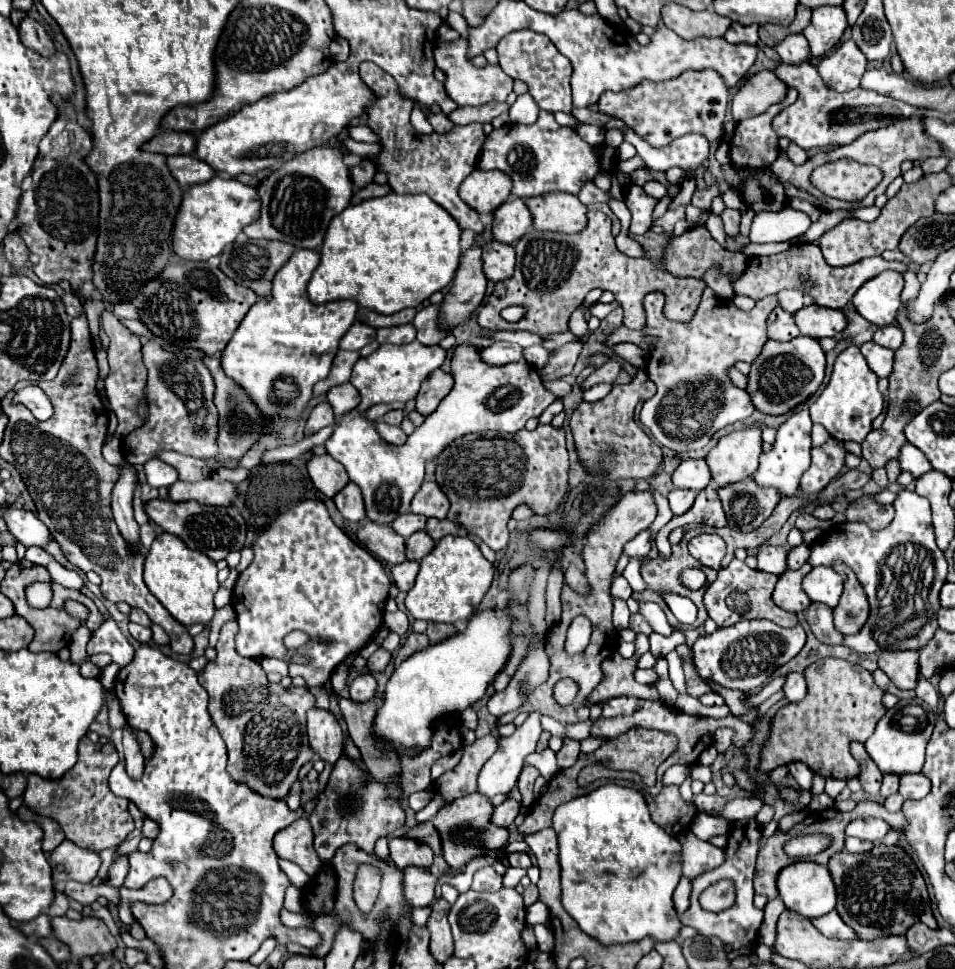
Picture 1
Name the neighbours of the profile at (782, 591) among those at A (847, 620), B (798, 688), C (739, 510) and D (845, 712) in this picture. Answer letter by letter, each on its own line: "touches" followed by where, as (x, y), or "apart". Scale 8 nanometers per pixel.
A: apart
B: apart
C: apart
D: apart

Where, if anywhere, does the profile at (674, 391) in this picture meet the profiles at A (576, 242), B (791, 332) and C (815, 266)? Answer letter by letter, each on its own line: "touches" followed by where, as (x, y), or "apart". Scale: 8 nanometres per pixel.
A: touches (644, 314)
B: touches (767, 320)
C: touches (767, 295)

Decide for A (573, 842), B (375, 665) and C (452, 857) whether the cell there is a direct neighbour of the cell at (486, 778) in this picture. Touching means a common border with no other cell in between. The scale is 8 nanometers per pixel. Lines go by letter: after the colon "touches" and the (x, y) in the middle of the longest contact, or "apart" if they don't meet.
A: apart
B: apart
C: touches (483, 794)

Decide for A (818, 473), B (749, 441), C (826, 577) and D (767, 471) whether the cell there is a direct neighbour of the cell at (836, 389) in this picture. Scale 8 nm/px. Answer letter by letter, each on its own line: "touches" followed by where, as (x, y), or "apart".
A: touches (837, 439)
B: apart
C: apart
D: touches (810, 416)

